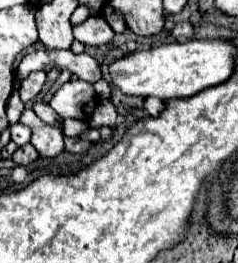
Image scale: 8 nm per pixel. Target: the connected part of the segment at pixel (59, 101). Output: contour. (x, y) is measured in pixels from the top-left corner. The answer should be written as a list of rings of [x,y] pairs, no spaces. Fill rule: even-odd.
[[[74,79],[64,83],[52,97],[50,107],[62,119],[82,119],[88,121],[96,109],[96,91],[90,83],[82,79]]]

